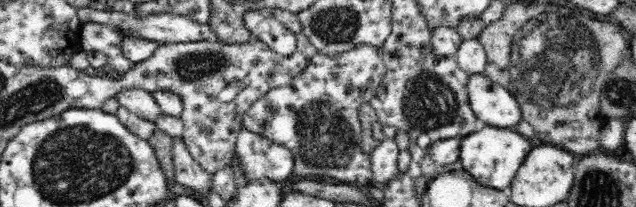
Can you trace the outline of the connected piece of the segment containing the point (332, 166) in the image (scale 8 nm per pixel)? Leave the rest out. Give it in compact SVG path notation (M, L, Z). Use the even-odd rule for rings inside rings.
M359 45L354 49L342 52L338 54L336 57L329 57L329 55L323 55L317 53L312 58L309 59L309 64L307 64L307 68L303 70L303 72L299 72L287 86L280 86L274 89L269 89L269 92L256 100L245 112L243 115L242 126L251 132L261 134L266 136L271 142L275 144L285 146L291 150L292 155L294 156L295 166L293 169L293 174L297 174L297 176L329 176L329 178L334 178L341 183L348 183L351 185L357 185L359 188L365 189L371 183L374 183L373 179L373 169L370 161L370 154L363 153L361 151L361 125L359 122L359 117L357 117L357 110L359 110L359 106L364 104L365 102L369 103L371 98L375 96L377 88L379 88L379 84L381 82L381 78L385 74L385 65L383 64L382 59L382 49L369 45Z

